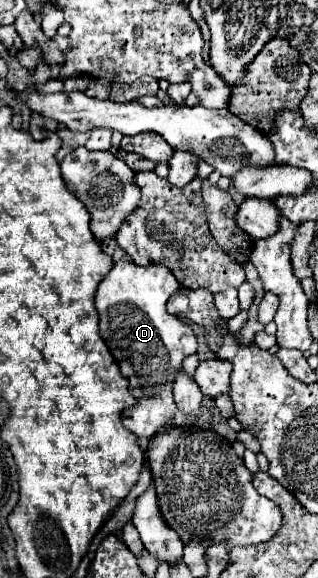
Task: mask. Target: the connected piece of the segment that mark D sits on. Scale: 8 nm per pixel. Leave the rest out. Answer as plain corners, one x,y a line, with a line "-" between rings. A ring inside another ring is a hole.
121,259
103,277
95,295
101,335
117,359
121,373
129,375
129,389
137,399
137,405
123,413
123,425
141,439
151,439
165,423
173,421
177,411
171,393
175,373
187,355
197,353
193,329
165,309
177,289
179,283
165,265
141,267
129,259

